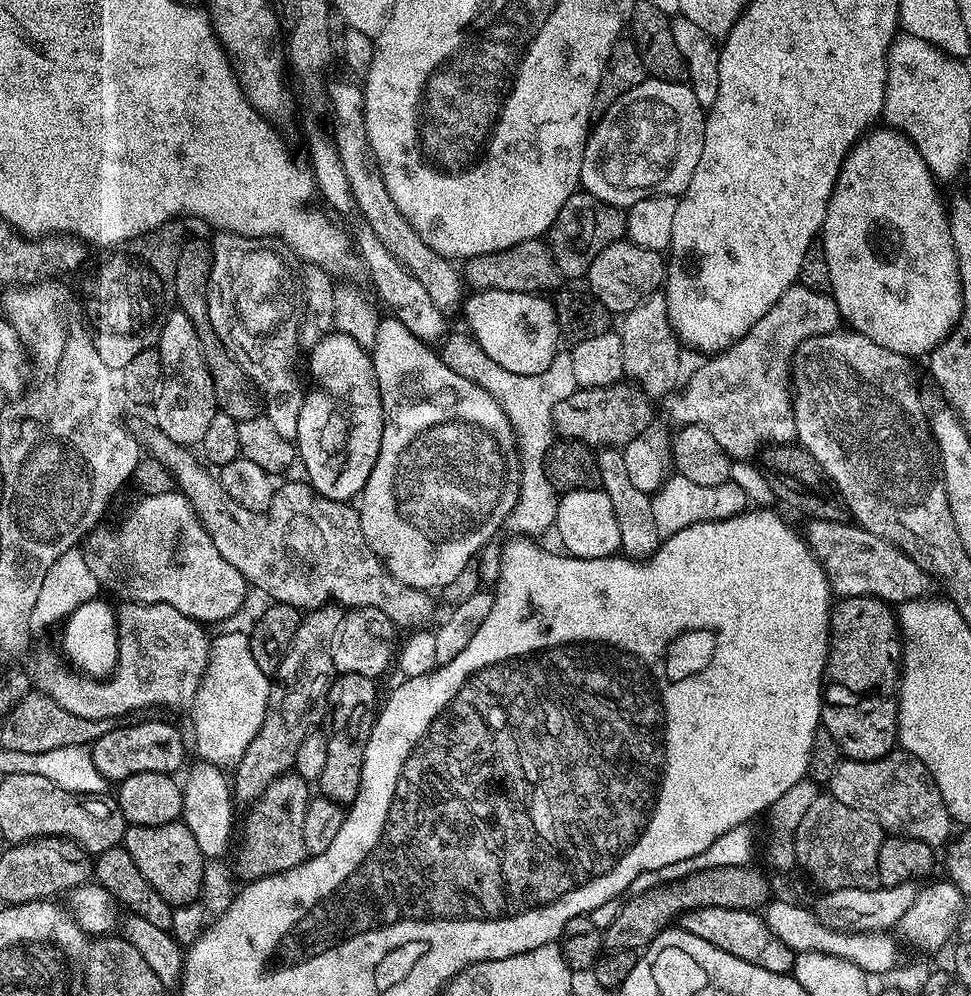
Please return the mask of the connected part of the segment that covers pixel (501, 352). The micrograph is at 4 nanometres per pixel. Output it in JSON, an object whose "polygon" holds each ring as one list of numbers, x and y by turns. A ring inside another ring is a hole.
{"polygon":[[485,288,473,291,471,295,467,297,464,311,468,314,470,335,482,346,482,350,486,350,486,354,490,354,502,370,510,370,510,374,537,376,545,372,556,357,556,343,562,340,555,303,547,295,535,292]]}

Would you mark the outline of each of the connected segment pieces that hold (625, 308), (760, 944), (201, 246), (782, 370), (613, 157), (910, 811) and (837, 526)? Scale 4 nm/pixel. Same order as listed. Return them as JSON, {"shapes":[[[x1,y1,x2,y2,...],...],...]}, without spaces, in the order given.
{"shapes":[[[625,238,606,246,594,262,590,262,586,273,587,291,606,306,614,314,623,314,634,310,642,298,646,298,652,292,661,291,666,275,666,260,661,253,654,250,646,250,642,246,632,243]],[[706,906,698,910,685,912,678,921,679,927,690,934,710,942,710,946,718,946,718,950,726,950,726,954,734,954,734,958,742,958,742,962,750,962,750,966,762,966,762,970,791,973,796,966,797,953,792,951,774,930,764,921,759,911,726,910,726,906]],[[185,239,182,250,178,254,178,270,174,278,176,304,179,311,184,312,186,318,190,318,190,322,194,322,194,330,200,339,200,345,206,358,206,366,210,370,210,378,214,382,217,409,230,414,230,418,239,422,261,415,262,397,252,379,240,369,238,362,234,362,234,358,222,346,218,334,214,334,214,326,210,322,210,314,208,313,208,275,211,269,211,243,207,239]],[[795,284,787,288,786,292,782,294,782,298,778,298,778,302,775,303,774,306,770,308,747,331,740,341,736,344,732,344,731,347,727,349,725,352,721,352,719,354,713,355,709,357,708,362,704,363,702,366,698,367,690,376,688,382,687,380,676,390,676,392,672,393,671,396,667,397,665,401,666,404,666,412,668,414,668,418,672,425,674,425,675,429,682,429,688,425,698,425,703,424,706,428,710,429,713,433,719,436,725,436,726,439,726,447,729,453,735,461,749,461,753,459,752,456,757,452,757,454,766,447,775,446,778,444,788,444,793,443,796,440,796,428,797,422,794,418,794,410,793,410,793,402,795,400,794,397,794,361,796,350,798,346,802,344,806,340,806,338,810,337,818,337,822,334,832,333,837,331,842,324,842,317,840,315,840,311,838,310,837,302,829,293,818,292,813,288,809,288,806,285]],[[645,78,634,90,623,92,595,121,589,131,582,154,580,188,602,202,621,210,632,207,634,202,651,196,679,197,690,186,698,158,702,158,706,110,694,98,694,90,687,83,675,80]],[[893,750,877,760,841,759,826,788,838,802,867,812,893,836,918,838,936,850,939,844,947,845,953,835,954,821,930,770,909,752]],[[809,519,807,524,808,548,816,555,828,579,829,589,837,597,876,596,879,600,899,606,927,593,924,591,930,585,928,573,921,570,905,552,878,538,878,534,870,534,859,524,844,520]]]}

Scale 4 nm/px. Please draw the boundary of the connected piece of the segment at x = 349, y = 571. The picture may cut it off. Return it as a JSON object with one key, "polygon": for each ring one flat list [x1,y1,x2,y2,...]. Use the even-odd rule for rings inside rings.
{"polygon":[[152,426,149,427,148,437,143,437,142,444,146,449,147,455,151,459,162,462,162,466,166,466,166,470,171,474,175,487,183,494,184,497,190,502,190,506,194,510,194,514,199,518,200,525,206,530,206,534,210,534,210,542,214,542,214,546,218,546,218,554,222,554,222,558,226,558,226,562,230,562,230,566,234,566,234,570,238,570,238,574,242,574,245,580,253,589,256,588,260,592,265,592,269,597,269,601,278,604,289,604,295,608,301,610,311,610,313,608,322,608,329,602,335,602,337,605,343,606,345,609,349,608,361,608,362,606,370,606,374,610,382,610,382,614,386,614,386,618,390,618,390,622,396,625,399,629,404,630,419,630,423,629,428,623,427,620,432,616,432,600,427,591,423,588,415,588,414,586,406,586,402,582,398,582,398,578,394,578,386,570,384,563,373,554,370,550,370,546,366,542,366,538,362,534,362,526,360,525,359,511,351,503,343,500,331,500,326,498,322,494,318,494,312,489,311,484,305,482,303,479,292,480,281,483,279,490,274,494,274,502,270,502,270,506,264,512,251,512,246,510,246,506,238,506,238,502,234,502,234,498,230,498,230,494,226,494,226,490,222,490,219,479,215,475,212,476,207,472,209,469,205,467,199,459,195,460,191,456,189,449,183,444,178,442,170,442,170,438,166,438,166,434,162,434,160,429]]}

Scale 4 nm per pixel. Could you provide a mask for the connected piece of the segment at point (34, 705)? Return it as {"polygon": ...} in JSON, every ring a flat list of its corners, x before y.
{"polygon":[[34,690,26,695,5,717,2,728,2,748,5,751,24,752,24,754,44,754,65,746,90,746,110,730,124,728,132,722,129,715,111,718,88,719,72,714,64,707,58,706,48,695]]}

